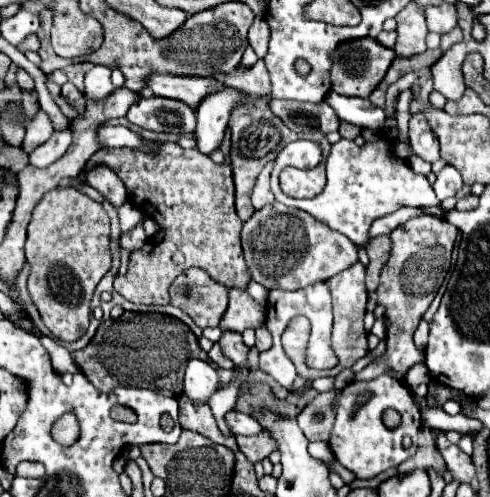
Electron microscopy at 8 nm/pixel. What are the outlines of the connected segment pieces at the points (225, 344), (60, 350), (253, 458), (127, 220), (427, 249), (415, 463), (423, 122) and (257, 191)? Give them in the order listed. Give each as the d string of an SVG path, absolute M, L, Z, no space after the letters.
M224 332L220 346L224 354L234 362L238 368L248 368L248 346L242 342L242 336L236 332Z
M42 336L40 342L42 342L44 348L48 350L48 354L50 354L50 358L52 358L52 366L54 366L54 370L56 370L58 374L66 374L66 372L76 374L76 372L78 372L78 364L74 364L72 354L70 354L64 346L60 346L58 342L54 342L54 340L46 338L46 336Z
M260 432L258 436L240 436L236 438L238 440L238 446L240 446L240 452L252 462L262 462L266 456L270 456L270 452L274 452L276 444L274 440L266 434L266 432Z
M126 202L126 204L122 204L122 208L118 210L118 214L120 214L120 224L122 224L122 232L128 232L128 230L132 230L140 220L142 220L142 214L130 204L130 202Z
M432 216L412 218L390 234L392 256L382 270L382 284L378 288L378 304L386 306L386 318L388 318L386 352L370 366L366 366L362 372L358 372L356 380L372 380L382 374L390 374L392 378L404 382L408 370L414 364L424 362L424 352L414 346L412 334L446 278L456 236L458 230L452 224Z
M424 426L422 432L420 432L420 440L418 440L418 450L416 450L416 454L414 454L410 460L406 460L406 462L402 462L402 464L398 466L400 474L408 474L408 472L412 472L414 468L420 468L420 470L434 468L438 474L442 474L442 472L446 470L446 462L444 462L444 458L440 456L440 452L436 450L434 440L432 440L432 434L430 434L430 428L426 428L426 426Z
M414 114L410 118L410 144L412 152L420 156L426 162L436 162L440 158L440 146L438 136L434 136L434 130L430 128L428 120L422 114Z
M270 162L264 170L262 170L262 174L258 176L258 180L256 180L256 186L254 186L254 190L252 190L252 206L258 210L260 206L264 206L264 204L270 204L270 202L274 202L274 196L272 196L272 192L270 192L270 170L272 170L272 164L274 162Z

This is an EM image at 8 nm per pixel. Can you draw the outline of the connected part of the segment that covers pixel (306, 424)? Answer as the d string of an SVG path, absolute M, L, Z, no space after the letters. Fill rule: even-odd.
M328 390L328 392L322 392L318 394L300 414L298 414L298 426L302 428L304 436L310 440L310 442L316 442L316 440L322 440L322 442L328 442L328 436L330 436L330 430L334 426L334 418L336 418L336 412L334 412L334 400L336 400L336 390Z

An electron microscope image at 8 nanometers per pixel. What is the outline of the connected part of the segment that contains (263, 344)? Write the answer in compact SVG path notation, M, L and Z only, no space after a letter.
M266 324L264 326L260 326L258 330L256 330L256 348L258 348L258 352L266 352L266 348L272 344L272 336L270 336L270 332L266 330Z

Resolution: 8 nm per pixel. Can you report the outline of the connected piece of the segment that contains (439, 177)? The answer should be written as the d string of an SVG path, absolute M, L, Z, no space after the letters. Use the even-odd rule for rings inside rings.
M444 166L438 174L436 174L436 182L432 184L438 200L446 200L458 194L458 190L462 188L462 178L460 174L452 168L452 166Z

